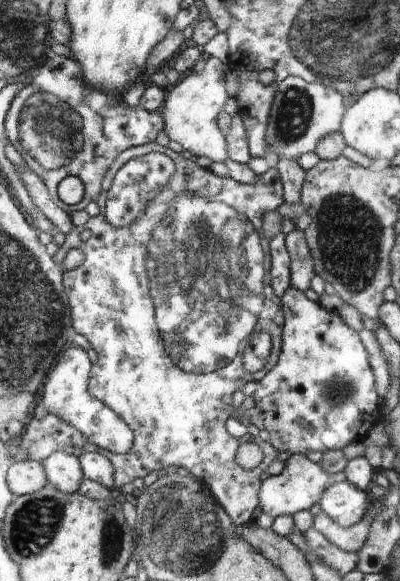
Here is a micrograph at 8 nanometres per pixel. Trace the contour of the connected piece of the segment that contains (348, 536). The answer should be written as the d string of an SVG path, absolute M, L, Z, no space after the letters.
M372 503L366 516L362 516L362 520L350 528L344 528L344 526L337 524L321 511L314 517L313 528L322 532L322 535L326 536L329 542L342 551L352 554L359 553L361 548L365 546L366 540L369 539L370 528L380 510L382 510L382 506L376 506L375 503Z

